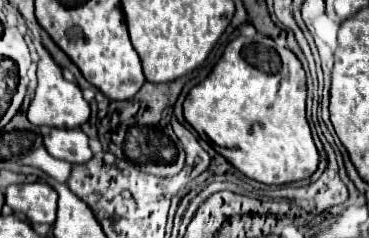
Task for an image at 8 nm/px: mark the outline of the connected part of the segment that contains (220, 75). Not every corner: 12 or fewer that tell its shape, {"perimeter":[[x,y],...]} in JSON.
{"perimeter":[[232,39],[186,121],[240,173],[318,169],[306,73],[286,45]]}

